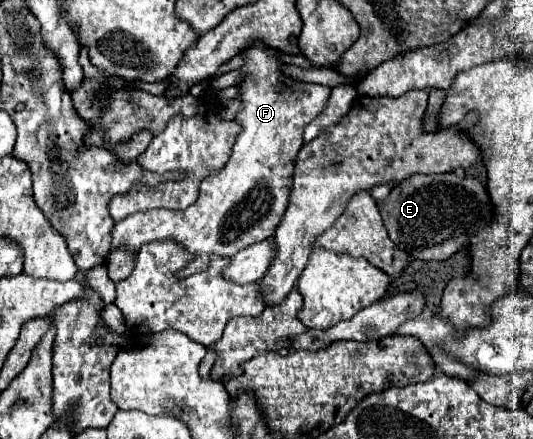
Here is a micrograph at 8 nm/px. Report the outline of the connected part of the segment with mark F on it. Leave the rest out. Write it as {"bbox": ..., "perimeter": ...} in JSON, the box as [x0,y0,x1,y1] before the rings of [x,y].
{"bbox":[112,41,332,277],"perimeter":[[[254,41],[246,47],[242,57],[244,65],[238,69],[242,73],[242,81],[238,83],[242,109],[234,117],[242,131],[236,137],[226,165],[200,183],[200,195],[188,209],[150,209],[118,221],[112,231],[112,247],[138,251],[148,241],[174,239],[196,257],[186,269],[182,269],[182,273],[178,273],[178,277],[188,277],[190,273],[204,269],[210,255],[232,257],[240,249],[274,235],[288,207],[292,167],[296,153],[304,143],[304,127],[322,113],[332,89],[286,77],[276,51],[262,41]]]}

